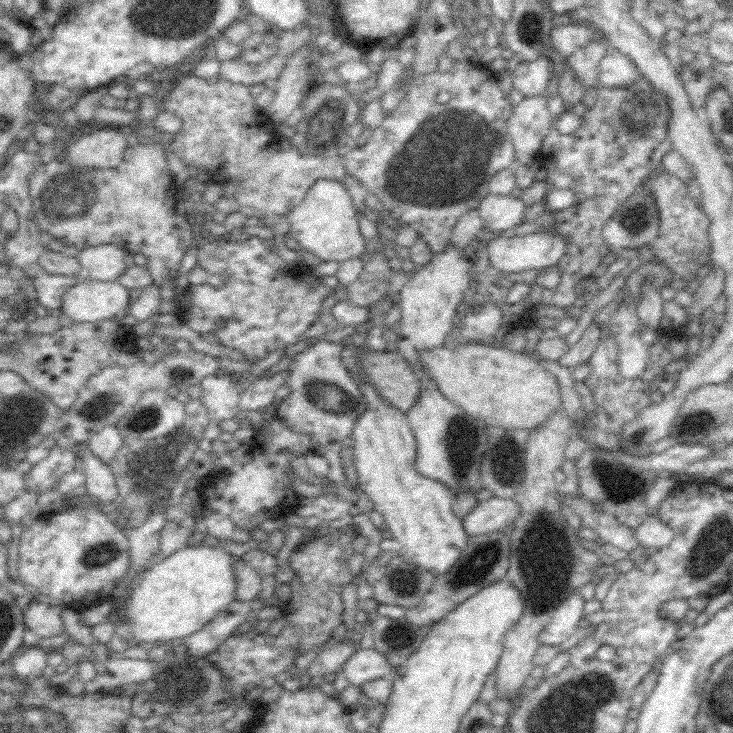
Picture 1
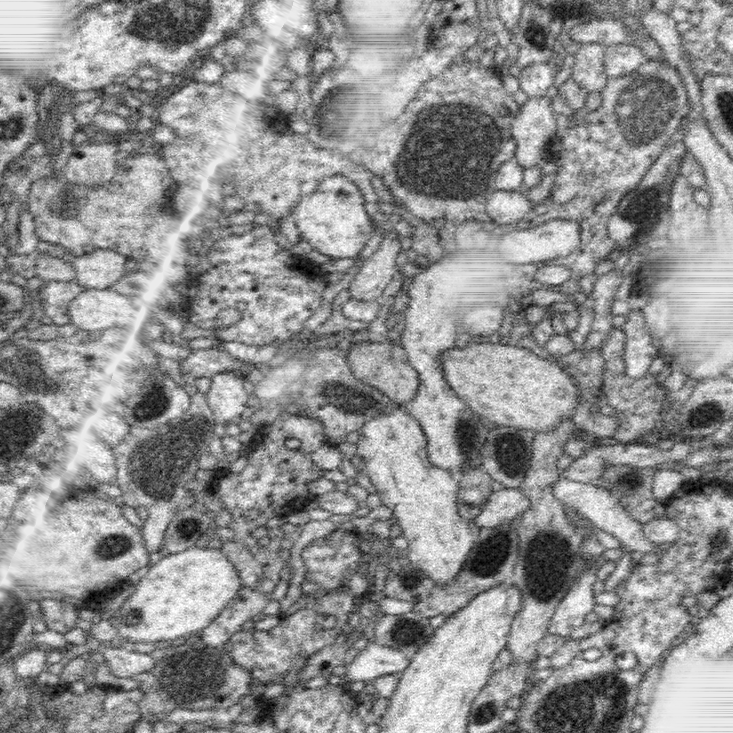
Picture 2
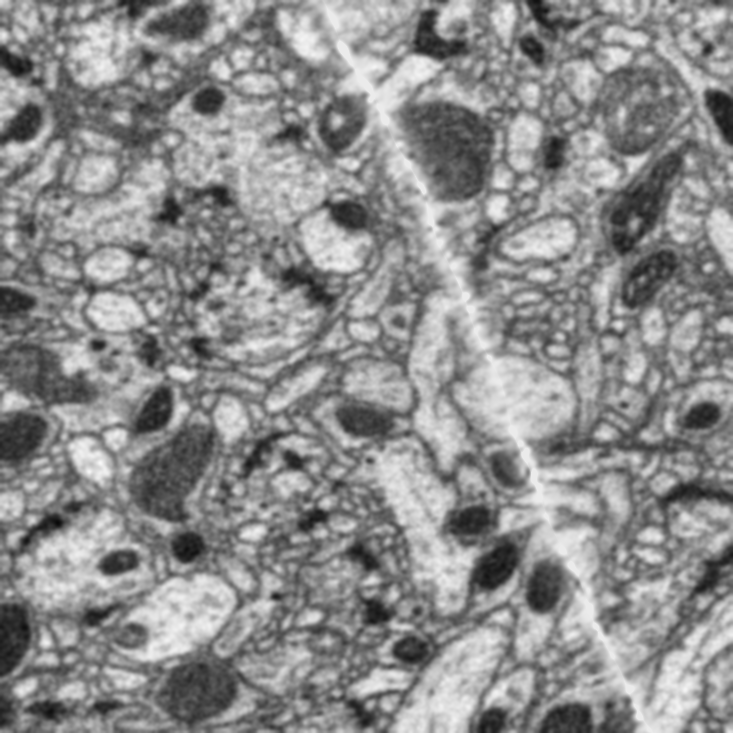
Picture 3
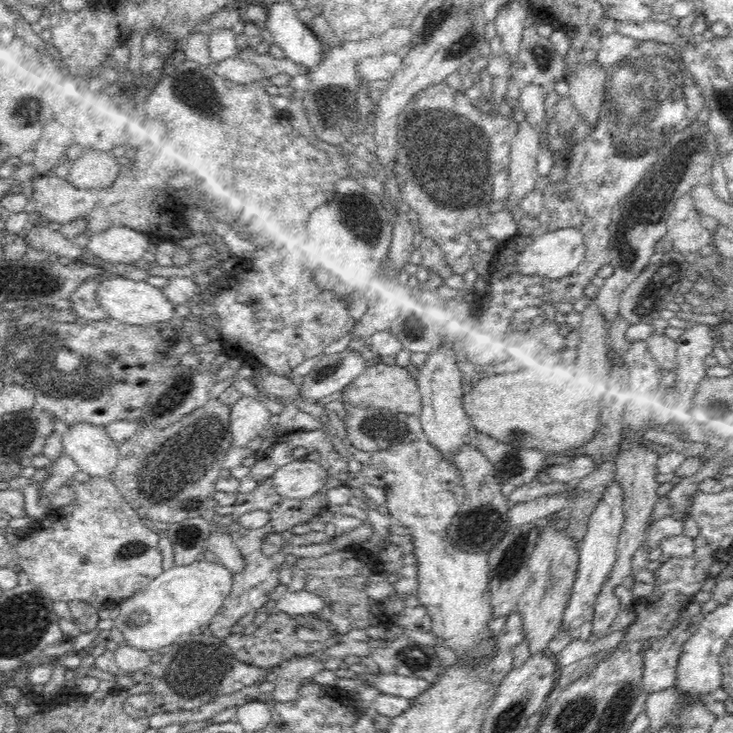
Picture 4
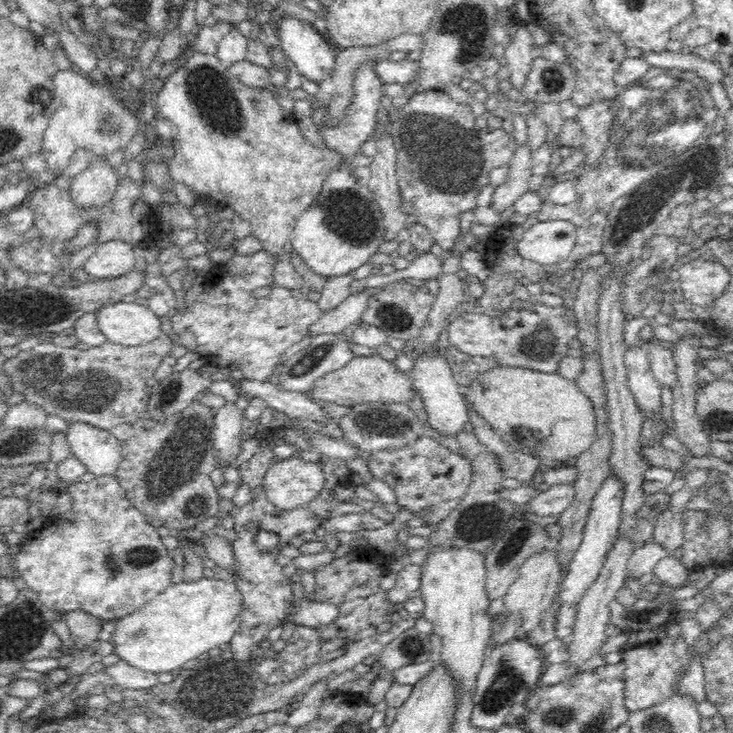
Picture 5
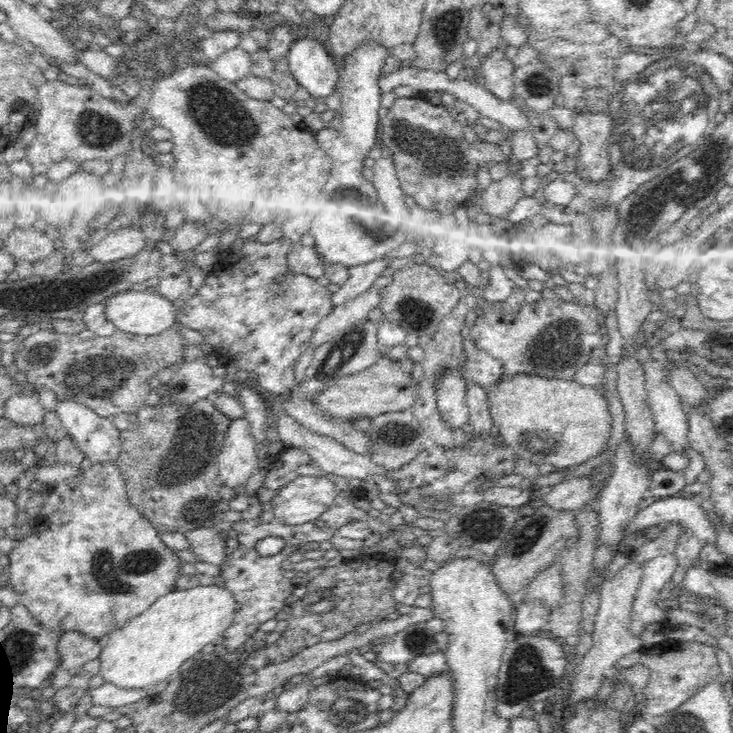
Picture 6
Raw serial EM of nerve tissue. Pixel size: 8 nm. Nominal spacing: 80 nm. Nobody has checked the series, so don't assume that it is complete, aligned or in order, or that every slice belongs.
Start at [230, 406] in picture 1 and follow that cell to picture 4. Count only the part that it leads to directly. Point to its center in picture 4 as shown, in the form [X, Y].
[250, 420]

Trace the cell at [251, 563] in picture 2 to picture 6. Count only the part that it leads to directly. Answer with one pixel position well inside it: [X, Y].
[210, 547]

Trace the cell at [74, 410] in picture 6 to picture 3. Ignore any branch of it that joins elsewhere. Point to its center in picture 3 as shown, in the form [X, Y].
[89, 458]

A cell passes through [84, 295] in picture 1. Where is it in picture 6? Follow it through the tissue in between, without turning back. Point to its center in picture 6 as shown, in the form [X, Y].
[144, 314]

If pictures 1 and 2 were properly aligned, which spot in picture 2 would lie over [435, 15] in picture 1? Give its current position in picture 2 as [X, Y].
[439, 7]

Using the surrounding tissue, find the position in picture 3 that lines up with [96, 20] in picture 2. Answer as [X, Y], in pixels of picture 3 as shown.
[104, 20]

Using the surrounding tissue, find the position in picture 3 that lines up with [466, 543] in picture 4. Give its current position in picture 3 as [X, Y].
[461, 542]

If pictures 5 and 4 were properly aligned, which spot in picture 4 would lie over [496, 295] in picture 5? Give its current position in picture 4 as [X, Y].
[504, 312]

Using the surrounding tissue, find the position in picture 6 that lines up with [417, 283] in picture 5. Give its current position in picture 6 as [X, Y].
[436, 272]

